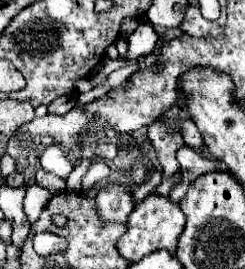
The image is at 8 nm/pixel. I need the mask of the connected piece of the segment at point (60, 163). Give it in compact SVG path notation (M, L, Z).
M54 144L54 146L48 146L42 154L40 154L40 166L46 170L46 172L50 172L50 174L56 174L56 176L60 176L60 178L68 178L68 174L72 172L72 162L70 162L70 158L66 156L66 152L58 146L58 144Z

